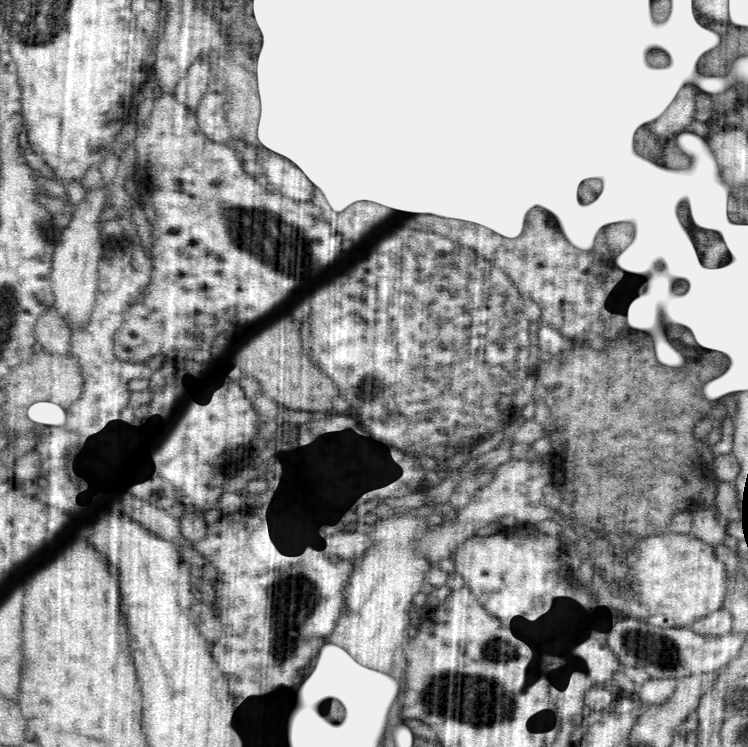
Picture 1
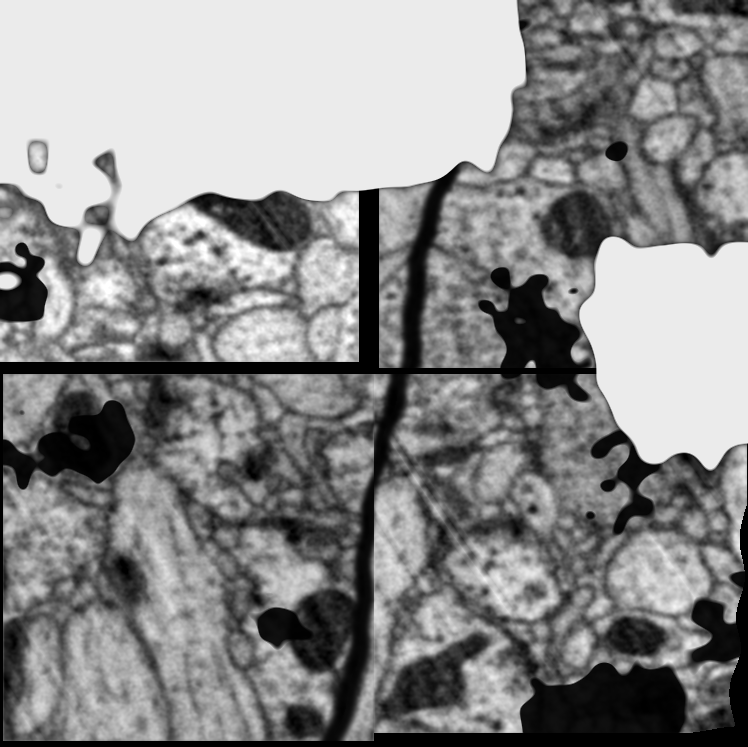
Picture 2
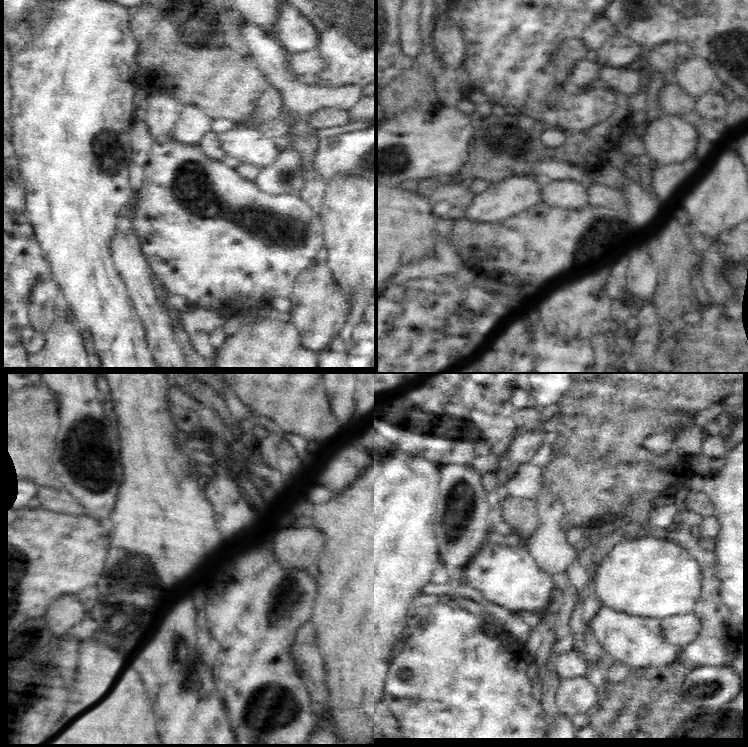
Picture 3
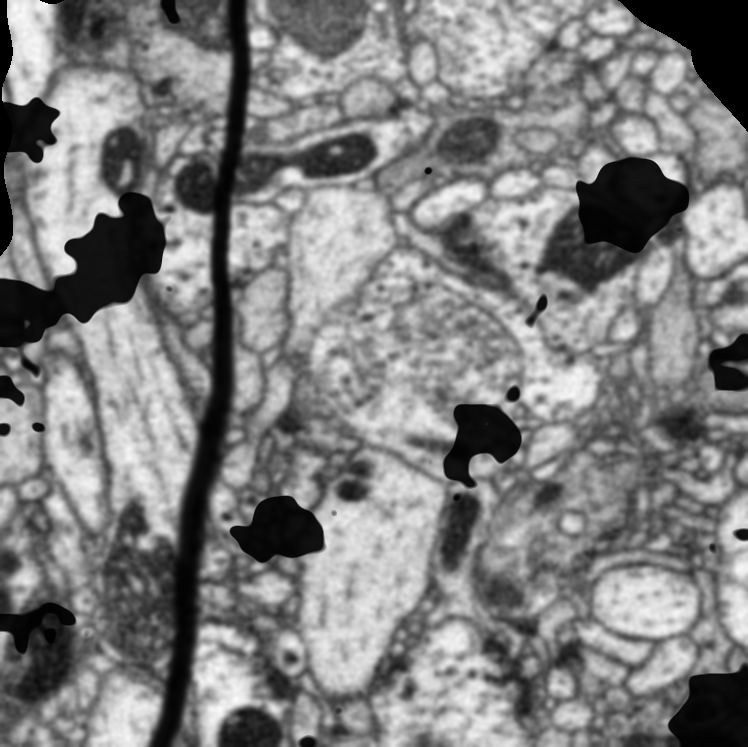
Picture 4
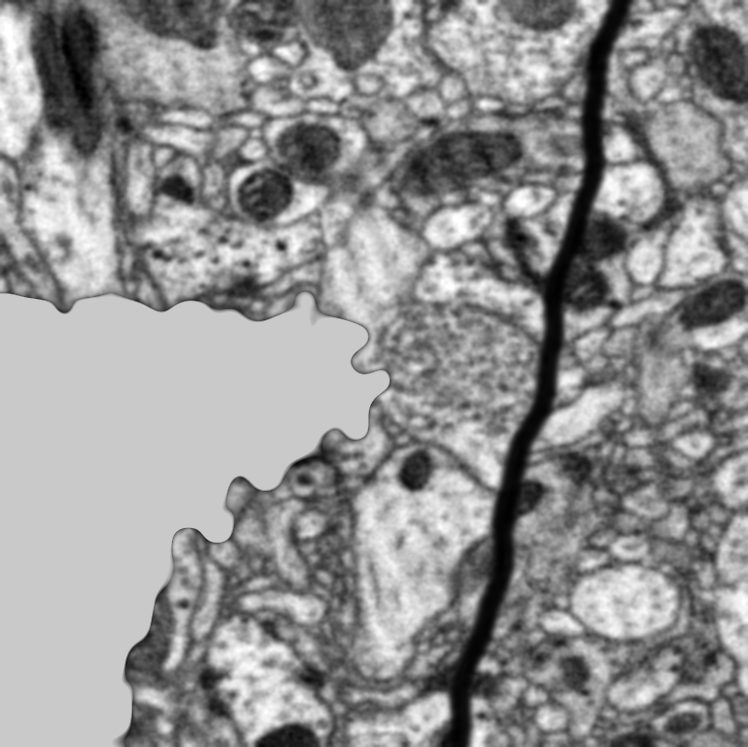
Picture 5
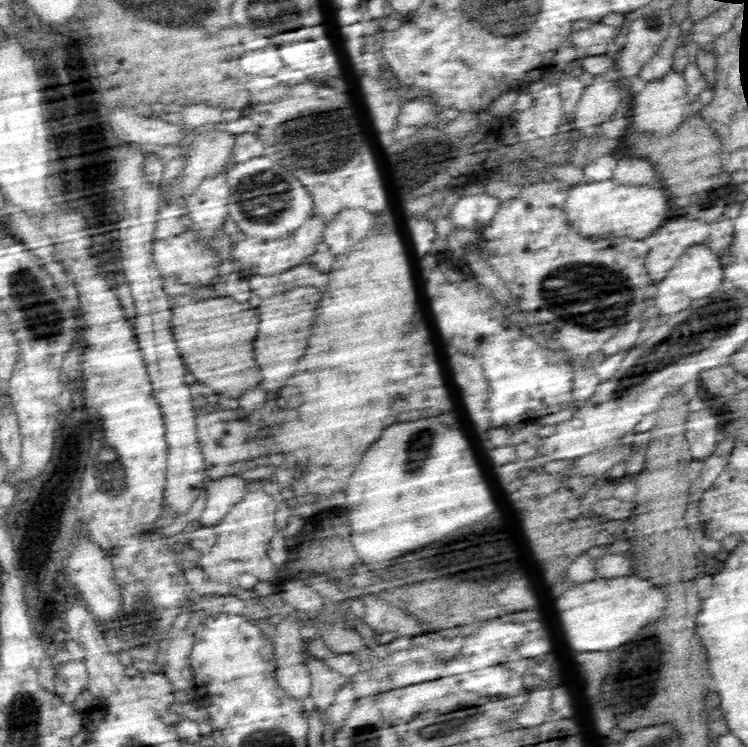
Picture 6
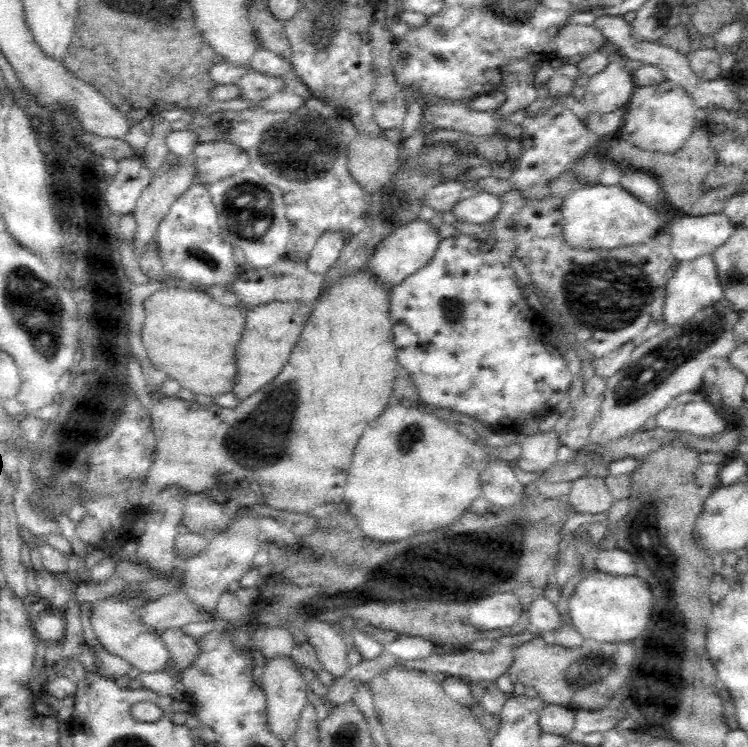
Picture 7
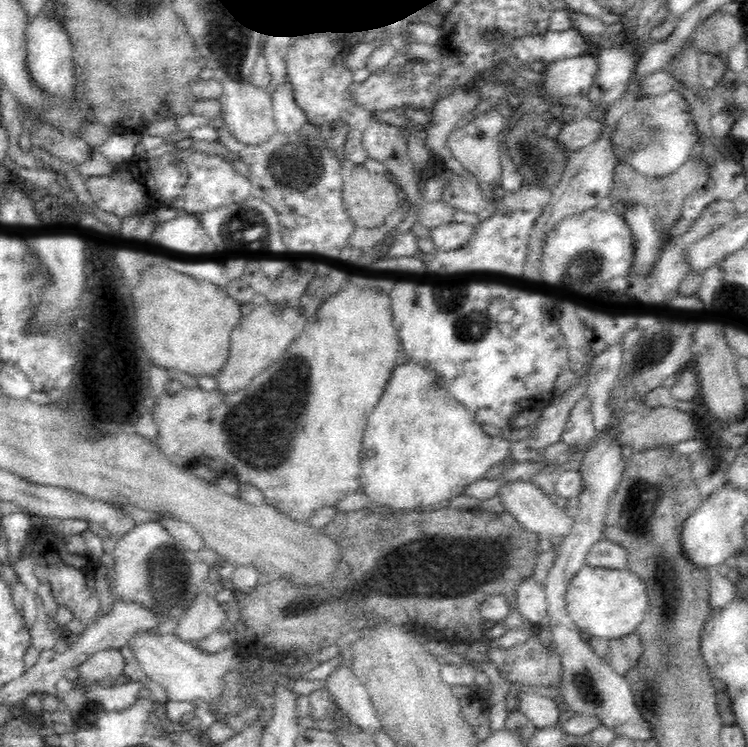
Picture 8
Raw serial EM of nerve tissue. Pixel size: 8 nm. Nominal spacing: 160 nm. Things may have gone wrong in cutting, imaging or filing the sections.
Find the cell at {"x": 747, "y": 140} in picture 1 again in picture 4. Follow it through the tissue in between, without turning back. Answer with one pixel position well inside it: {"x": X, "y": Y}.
{"x": 719, "y": 235}

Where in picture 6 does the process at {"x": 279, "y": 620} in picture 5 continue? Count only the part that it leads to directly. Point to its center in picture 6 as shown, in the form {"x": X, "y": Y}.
{"x": 326, "y": 683}

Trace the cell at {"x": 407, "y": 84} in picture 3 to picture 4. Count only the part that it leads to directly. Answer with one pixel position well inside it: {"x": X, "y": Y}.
{"x": 370, "y": 95}

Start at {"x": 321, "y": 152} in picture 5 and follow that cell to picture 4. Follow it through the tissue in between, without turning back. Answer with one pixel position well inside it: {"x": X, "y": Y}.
{"x": 284, "y": 129}

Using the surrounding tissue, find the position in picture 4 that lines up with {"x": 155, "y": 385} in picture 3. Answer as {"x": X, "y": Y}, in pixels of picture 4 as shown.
{"x": 153, "y": 372}

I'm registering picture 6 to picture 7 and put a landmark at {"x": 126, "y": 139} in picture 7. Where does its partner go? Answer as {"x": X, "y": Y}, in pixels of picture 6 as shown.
{"x": 135, "y": 136}

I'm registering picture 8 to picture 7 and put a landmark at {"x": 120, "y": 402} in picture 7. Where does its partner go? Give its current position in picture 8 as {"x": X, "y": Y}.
{"x": 122, "y": 389}

